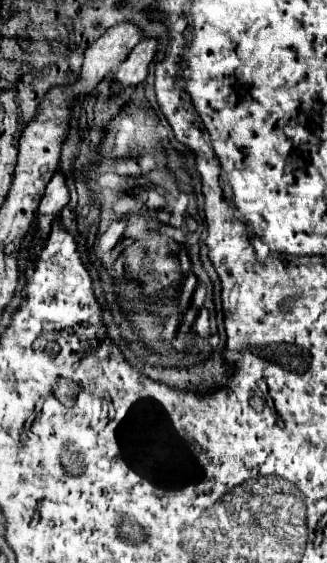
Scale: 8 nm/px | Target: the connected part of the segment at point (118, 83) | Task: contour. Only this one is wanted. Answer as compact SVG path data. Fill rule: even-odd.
M150 37L150 39L142 39L132 53L128 55L128 59L118 67L116 75L114 75L114 89L120 87L134 87L146 81L148 75L148 65L156 55L160 41Z

